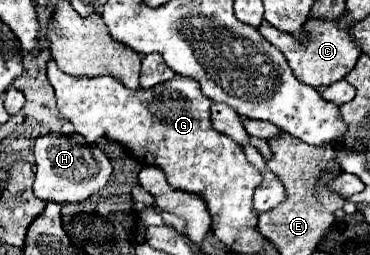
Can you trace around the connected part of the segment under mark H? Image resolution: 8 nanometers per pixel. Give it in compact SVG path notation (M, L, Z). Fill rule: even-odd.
M48 133L36 139L34 145L36 157L36 179L34 179L34 195L44 201L54 203L80 203L90 195L96 195L110 179L112 165L108 157L96 147L82 139L82 135L62 135Z

